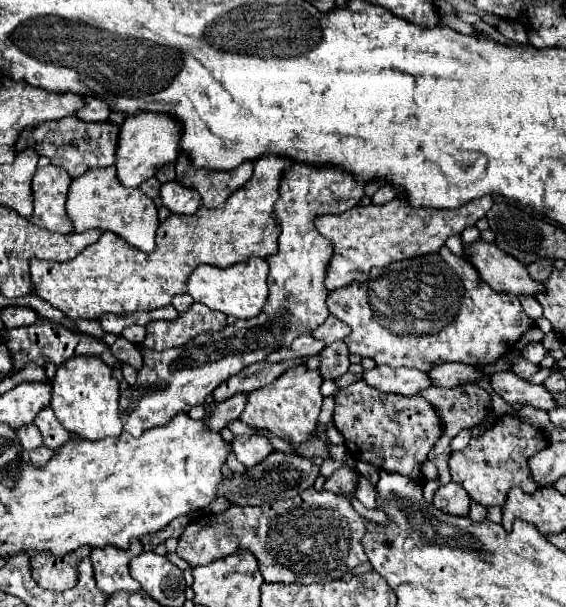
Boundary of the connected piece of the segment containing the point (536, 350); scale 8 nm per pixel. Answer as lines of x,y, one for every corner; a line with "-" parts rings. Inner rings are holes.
528,343
528,345
522,349
522,357
528,359
530,363
534,363
534,365
538,365
538,363
544,359
544,355
546,355
546,351
544,351
542,343

